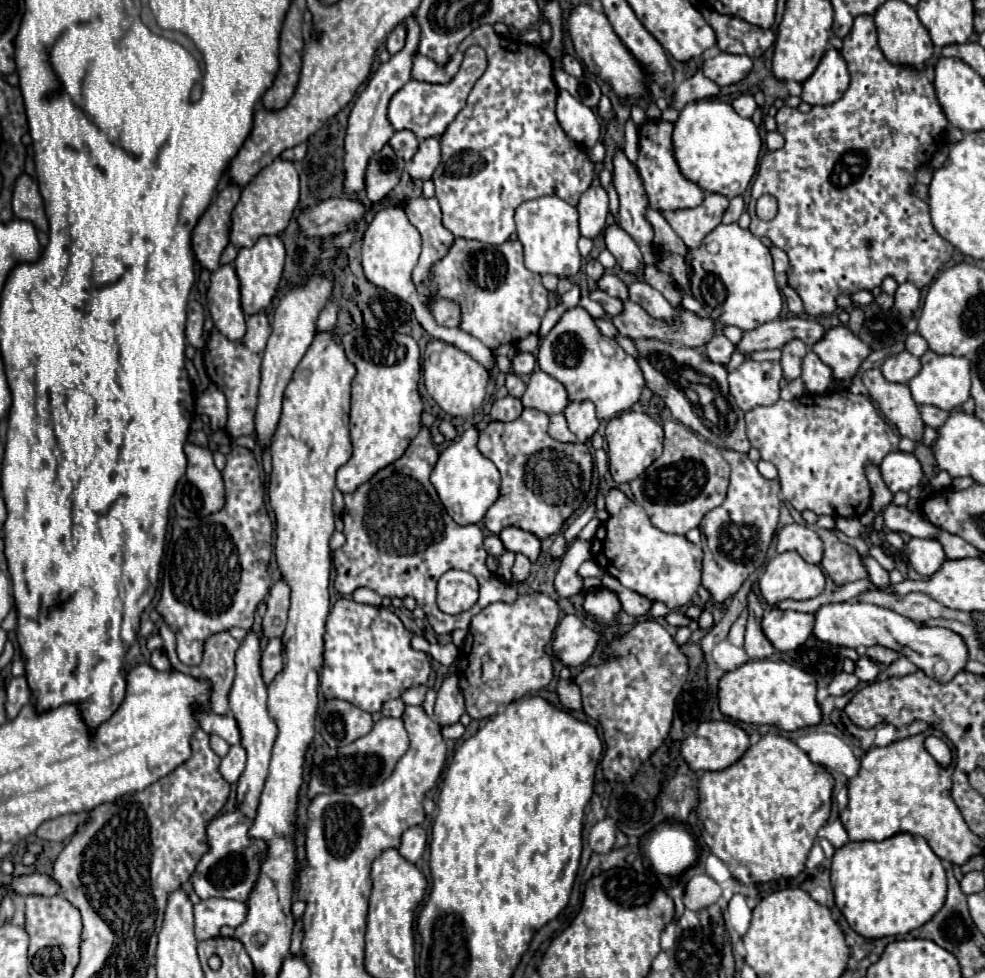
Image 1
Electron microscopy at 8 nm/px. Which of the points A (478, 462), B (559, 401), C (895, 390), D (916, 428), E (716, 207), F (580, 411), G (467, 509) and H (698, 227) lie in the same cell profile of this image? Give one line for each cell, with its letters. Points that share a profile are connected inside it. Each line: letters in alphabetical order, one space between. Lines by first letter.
A G
B
C D
E H
F

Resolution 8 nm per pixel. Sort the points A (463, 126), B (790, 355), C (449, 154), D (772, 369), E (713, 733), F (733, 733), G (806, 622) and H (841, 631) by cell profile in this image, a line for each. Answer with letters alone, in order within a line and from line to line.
A C
B
D
E F
G
H

